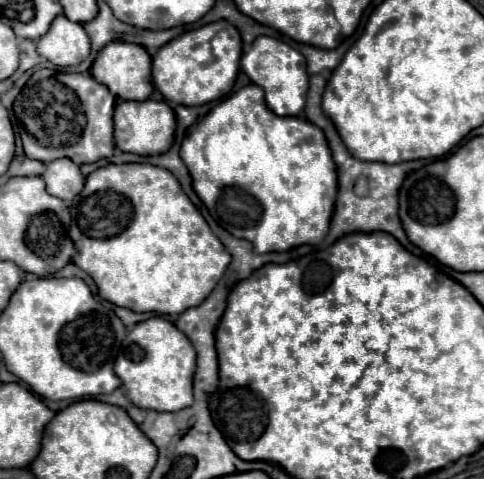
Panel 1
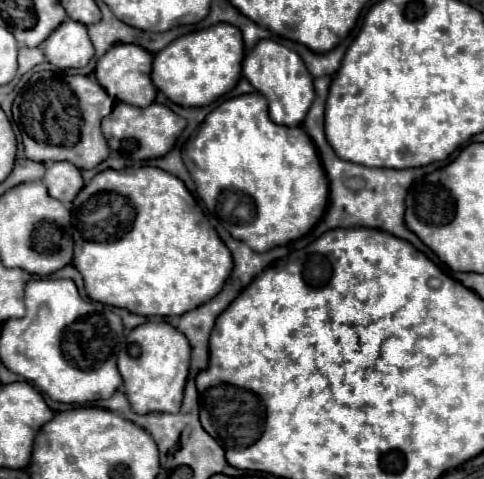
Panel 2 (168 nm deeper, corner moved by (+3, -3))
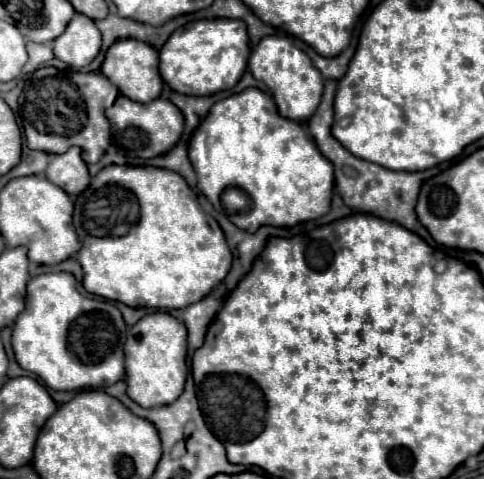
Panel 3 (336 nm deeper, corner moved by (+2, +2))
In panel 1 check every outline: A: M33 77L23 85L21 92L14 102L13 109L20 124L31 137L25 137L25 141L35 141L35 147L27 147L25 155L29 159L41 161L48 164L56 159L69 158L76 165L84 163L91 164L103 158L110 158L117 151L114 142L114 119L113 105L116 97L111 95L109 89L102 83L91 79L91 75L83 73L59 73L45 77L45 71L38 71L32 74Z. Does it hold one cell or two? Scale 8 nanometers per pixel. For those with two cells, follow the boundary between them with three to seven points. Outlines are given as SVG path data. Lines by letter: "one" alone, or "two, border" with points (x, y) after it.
A: one

